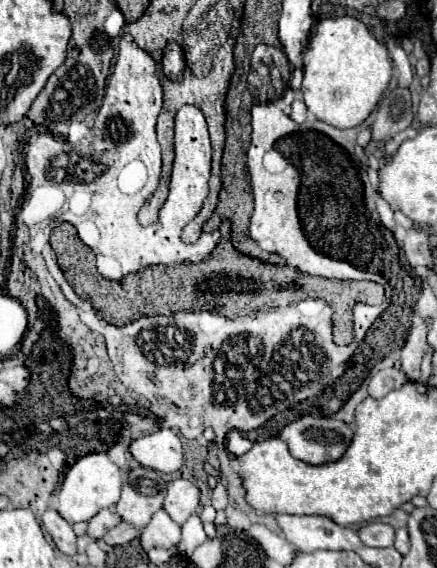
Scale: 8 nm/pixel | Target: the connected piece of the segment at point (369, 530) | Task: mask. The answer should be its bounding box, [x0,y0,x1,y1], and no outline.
[358,521,394,547]

